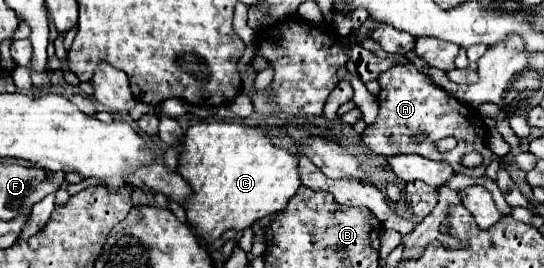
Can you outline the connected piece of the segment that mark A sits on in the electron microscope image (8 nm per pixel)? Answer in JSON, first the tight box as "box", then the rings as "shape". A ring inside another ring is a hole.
{"box":[363,64,497,176],"shape":[[[399,64],[379,74],[377,78],[381,92],[379,92],[379,116],[375,124],[367,126],[363,132],[363,142],[369,146],[373,154],[383,156],[397,156],[397,154],[421,154],[431,160],[445,160],[453,166],[455,174],[469,174],[469,176],[483,176],[485,168],[493,158],[497,158],[487,148],[487,126],[483,124],[477,110],[467,108],[457,98],[449,96],[443,88],[429,82],[429,76],[417,70],[415,64]],[[415,132],[425,132],[429,138],[423,144],[411,140]],[[445,136],[457,138],[457,148],[451,152],[439,152],[437,140]],[[469,152],[483,154],[483,164],[477,168],[465,168],[461,164],[463,156]]]}

